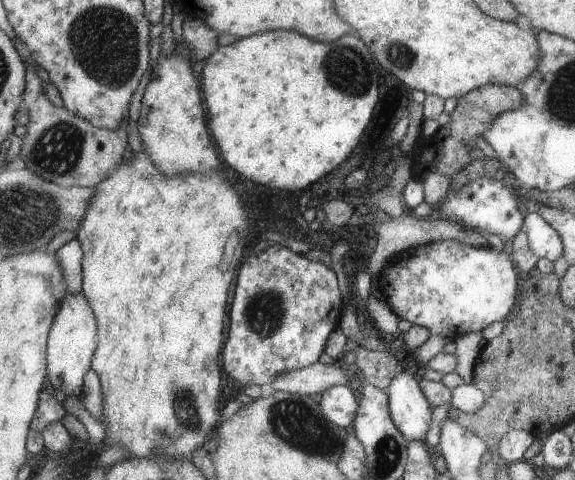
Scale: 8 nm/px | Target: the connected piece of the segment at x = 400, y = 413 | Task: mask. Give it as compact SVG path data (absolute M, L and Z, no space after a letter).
M404 366L404 370L399 372L392 379L387 393L389 396L389 411L393 423L397 426L397 429L409 440L417 440L425 443L425 435L428 434L431 425L431 404L430 400L426 397L425 391L421 391L422 387L419 387L419 383L415 381L415 377L411 373L406 373L407 369Z

